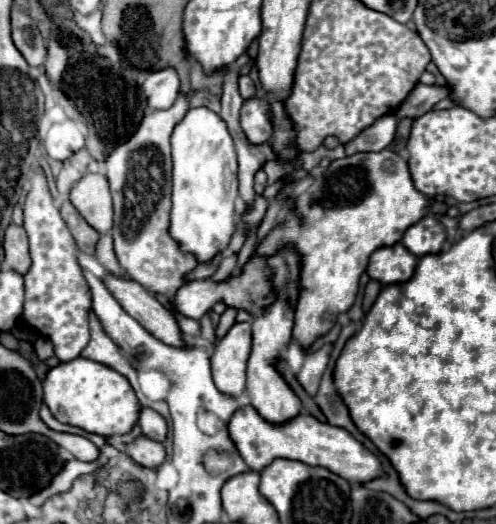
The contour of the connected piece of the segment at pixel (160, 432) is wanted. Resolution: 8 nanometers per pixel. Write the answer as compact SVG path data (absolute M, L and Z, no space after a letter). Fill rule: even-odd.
M142 408L138 424L140 424L142 434L146 438L152 438L156 442L164 442L166 436L168 436L168 424L166 424L166 420L158 412L154 412L152 408Z

